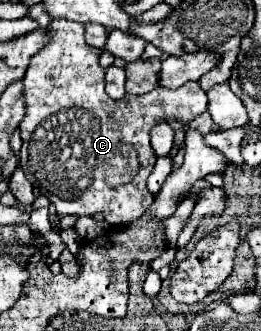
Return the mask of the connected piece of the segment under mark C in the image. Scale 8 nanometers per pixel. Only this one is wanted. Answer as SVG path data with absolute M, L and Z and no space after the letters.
M54 18L48 28L48 44L38 50L24 74L24 98L26 116L20 122L22 150L20 168L32 186L44 194L56 208L60 216L94 216L104 214L108 224L122 226L138 220L150 206L154 196L146 188L146 180L156 164L156 154L150 146L150 128L164 120L176 118L183 126L206 110L206 92L198 82L188 82L178 90L156 88L150 94L132 96L126 94L122 100L110 100L104 92L104 68L100 66L102 50L90 48L84 40L84 26L78 22L68 22L64 18Z

